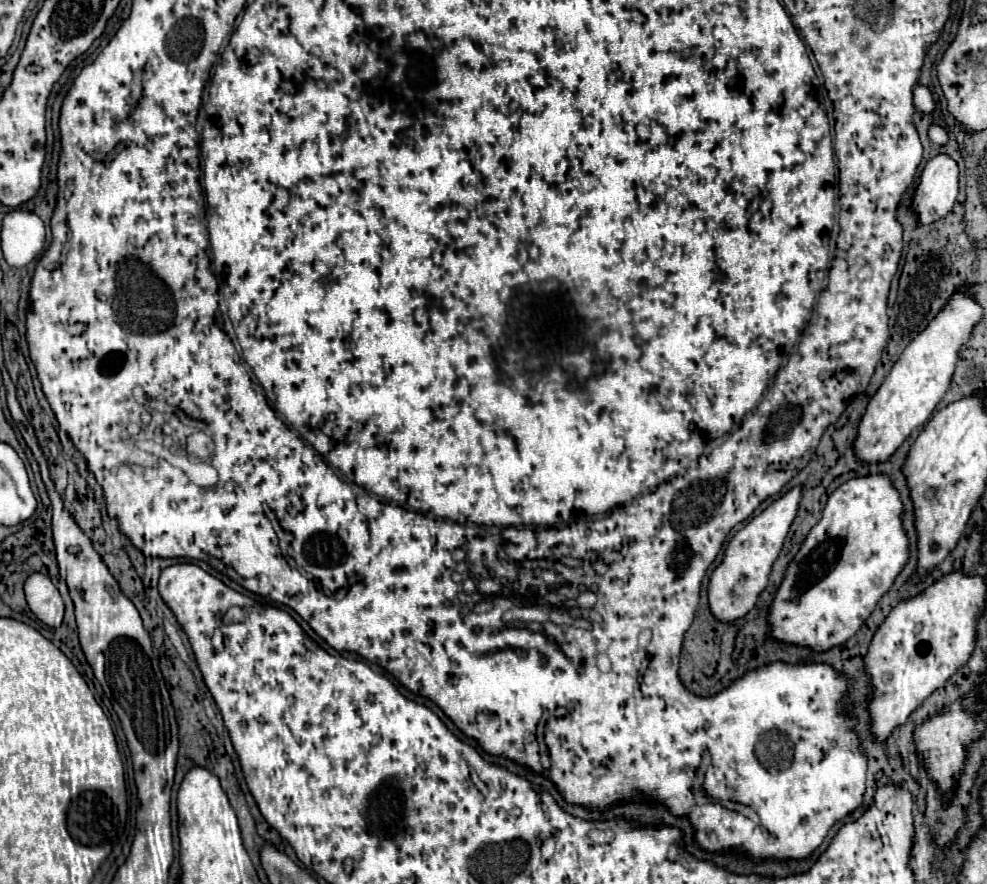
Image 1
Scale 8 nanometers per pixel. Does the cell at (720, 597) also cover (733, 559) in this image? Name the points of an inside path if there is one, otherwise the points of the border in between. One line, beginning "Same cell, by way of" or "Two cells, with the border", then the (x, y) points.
Same cell, by way of (734, 578)

